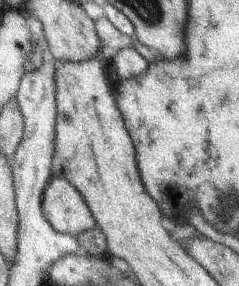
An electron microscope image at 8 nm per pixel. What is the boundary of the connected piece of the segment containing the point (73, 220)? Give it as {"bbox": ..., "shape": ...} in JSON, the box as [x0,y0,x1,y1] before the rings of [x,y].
{"bbox":[44,176,97,236],"shape":[[[54,176],[44,192],[44,213],[60,232],[79,236],[97,228],[97,220],[81,191],[72,182]]]}

